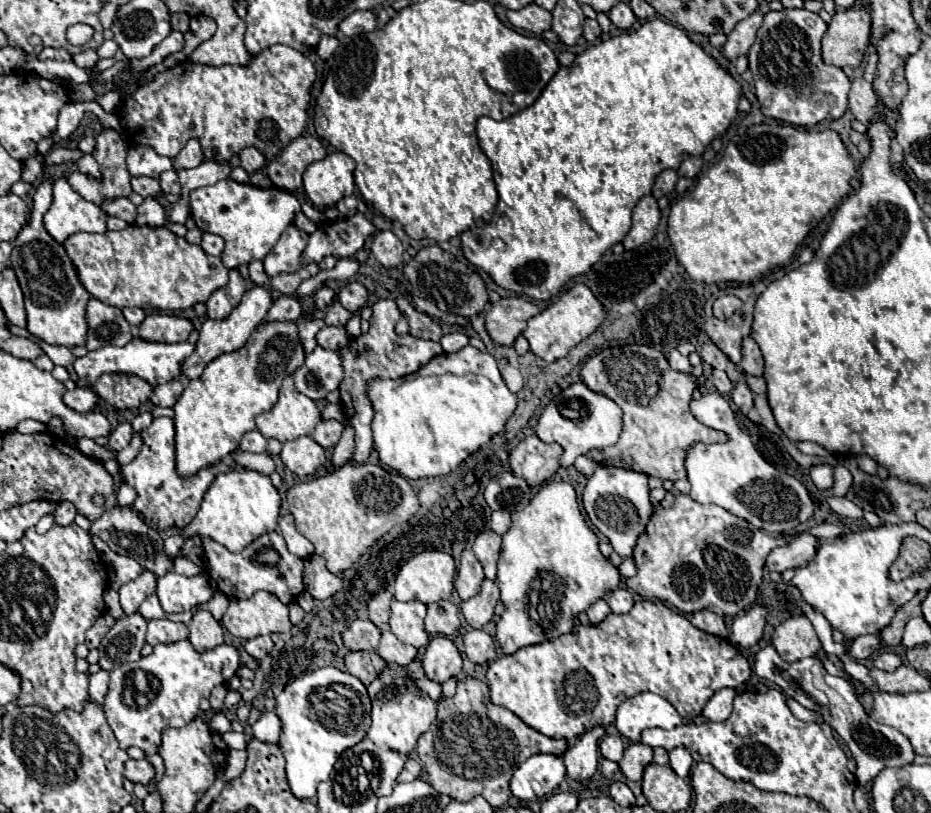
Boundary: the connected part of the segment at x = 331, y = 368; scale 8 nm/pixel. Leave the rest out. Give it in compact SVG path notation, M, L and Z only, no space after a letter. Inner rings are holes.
M317 346L311 354L305 356L303 366L293 372L295 388L309 396L311 400L321 400L329 392L337 390L343 378L343 368L339 354L335 350L325 350Z

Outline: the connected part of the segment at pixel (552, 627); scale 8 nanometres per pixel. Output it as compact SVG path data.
M559 480L545 484L521 512L511 516L511 528L503 534L495 584L505 604L505 614L497 622L497 640L505 654L513 654L523 646L571 632L577 614L615 590L621 574L599 552L599 538L581 516L573 486Z

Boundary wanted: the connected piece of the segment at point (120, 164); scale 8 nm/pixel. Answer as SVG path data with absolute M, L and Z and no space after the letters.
M111 128L103 130L97 138L95 150L95 158L105 172L103 180L95 182L81 172L73 172L67 180L85 200L93 200L93 204L97 206L101 206L105 200L127 198L133 192L133 188L131 188L131 174L127 172L125 166L125 156L127 144L123 136Z

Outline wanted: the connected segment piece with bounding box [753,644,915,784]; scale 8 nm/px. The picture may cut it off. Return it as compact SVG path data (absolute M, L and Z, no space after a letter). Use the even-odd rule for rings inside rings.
M773 644L759 648L753 658L755 658L753 670L757 676L773 682L785 696L795 698L807 710L821 714L823 722L827 722L843 738L843 742L849 746L849 750L857 762L855 776L857 776L859 784L871 782L887 766L913 764L915 752L913 752L913 746L909 744L909 738L903 736L901 732L897 732L895 728L875 722L865 712L861 702L857 700L853 688L843 678L827 674L819 660L797 660L795 664L791 664L779 656L779 652L773 648Z

